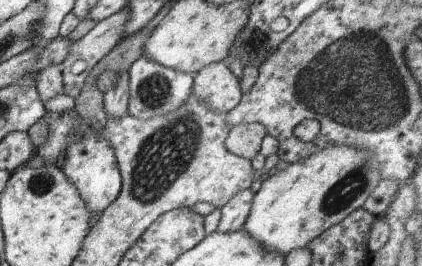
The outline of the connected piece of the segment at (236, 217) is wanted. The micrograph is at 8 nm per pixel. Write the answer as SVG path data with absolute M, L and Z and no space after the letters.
M244 189L237 192L222 207L222 216L220 216L220 224L218 224L218 232L234 232L243 228L246 224L246 218L250 214L252 208L252 199L254 198L252 189Z

